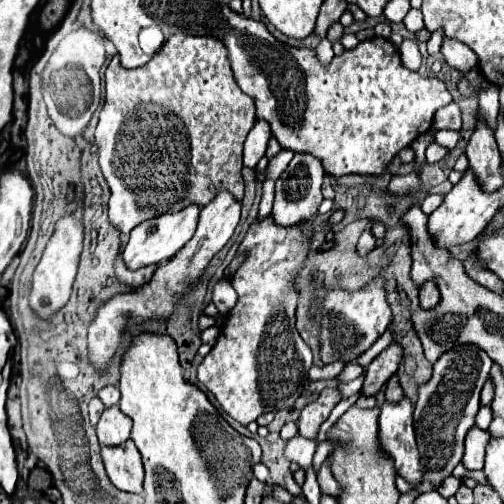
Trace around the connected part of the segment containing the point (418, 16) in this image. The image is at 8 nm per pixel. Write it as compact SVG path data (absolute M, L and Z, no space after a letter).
M411 8L410 11L408 11L408 15L404 17L404 25L406 25L406 29L412 31L412 33L424 29L425 25L421 10Z

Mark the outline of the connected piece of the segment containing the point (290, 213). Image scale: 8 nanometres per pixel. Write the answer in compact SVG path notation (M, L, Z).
M294 153L294 159L290 161L288 169L278 177L276 181L276 199L272 207L272 217L278 225L294 225L298 221L308 221L318 213L318 207L322 203L322 185L324 177L324 165L318 157L312 157L310 153Z

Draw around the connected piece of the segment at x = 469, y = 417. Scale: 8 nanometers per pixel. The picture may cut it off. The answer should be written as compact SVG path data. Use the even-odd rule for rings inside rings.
M460 345L440 355L434 363L432 379L418 389L418 401L414 409L416 439L420 451L420 463L424 481L430 481L434 489L452 475L454 467L464 455L464 437L474 425L480 409L480 391L488 379L492 359L478 345Z

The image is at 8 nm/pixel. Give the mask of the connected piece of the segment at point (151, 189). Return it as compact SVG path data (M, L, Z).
M176 33L148 65L130 71L120 65L116 55L106 69L106 103L96 127L100 169L110 187L108 211L112 225L128 235L140 221L160 213L180 211L192 203L206 205L218 189L228 189L236 199L242 199L242 147L256 121L254 113L252 97L236 85L228 53L214 37Z

